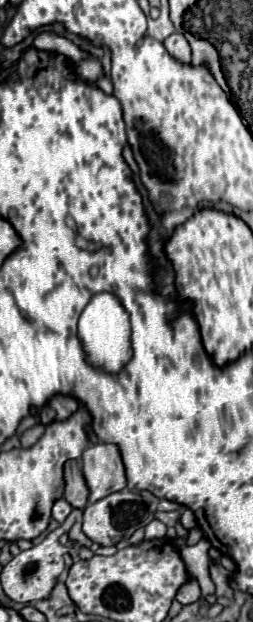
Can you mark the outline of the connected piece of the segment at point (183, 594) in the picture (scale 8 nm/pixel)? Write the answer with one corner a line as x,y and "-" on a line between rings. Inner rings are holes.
190,576
190,580
180,586
180,590
178,590
178,594
176,594
176,600
178,600
180,604
190,604
190,602
196,602
198,598
200,598
198,580
194,580
194,578

